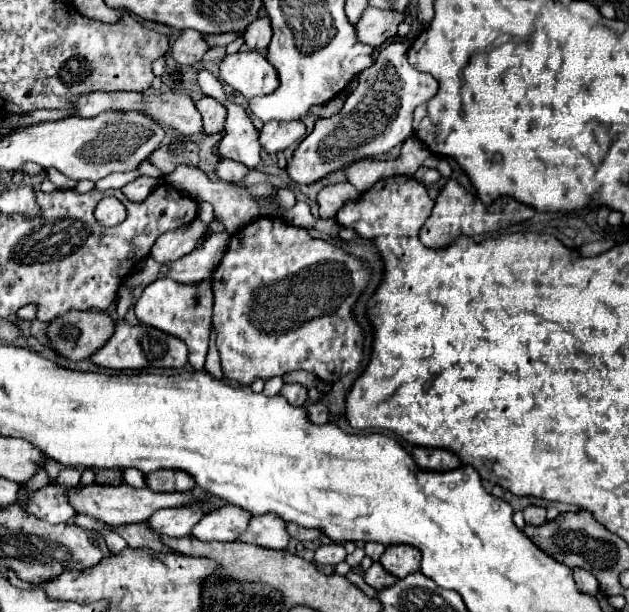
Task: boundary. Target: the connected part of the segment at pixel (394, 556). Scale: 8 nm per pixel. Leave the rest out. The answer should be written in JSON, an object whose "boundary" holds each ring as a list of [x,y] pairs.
{"boundary":[[[391,545],[385,549],[385,553],[381,557],[381,565],[397,579],[403,579],[409,573],[419,571],[421,553],[419,553],[419,549],[415,549],[411,545]]]}

